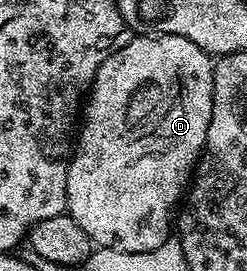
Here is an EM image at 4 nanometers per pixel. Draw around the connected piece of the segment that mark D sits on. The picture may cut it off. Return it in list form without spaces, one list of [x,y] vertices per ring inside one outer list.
[[[135,35],[96,70],[80,112],[76,147],[70,158],[66,212],[97,247],[152,251],[171,239],[172,213],[179,207],[206,147],[213,97],[214,64],[211,57],[200,50],[196,42],[188,42],[188,38]]]

